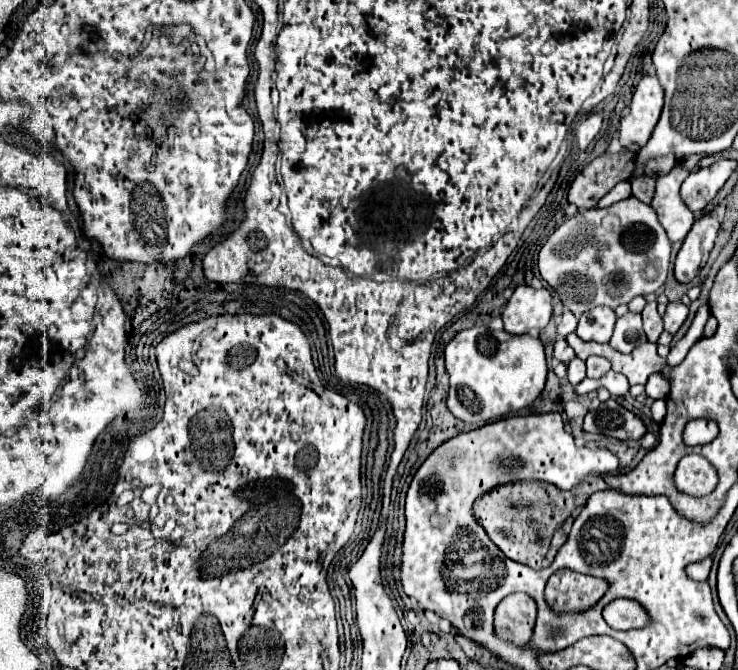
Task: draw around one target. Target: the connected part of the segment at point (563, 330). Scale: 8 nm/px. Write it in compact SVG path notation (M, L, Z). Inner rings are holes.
M566 311L566 313L562 315L560 325L558 325L558 335L560 335L560 337L566 337L568 333L574 333L574 331L576 331L576 323L578 323L578 319L576 319L570 311Z

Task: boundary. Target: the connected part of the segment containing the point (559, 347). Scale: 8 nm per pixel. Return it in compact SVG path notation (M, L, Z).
M556 339L554 343L554 357L562 363L568 363L574 357L574 349L566 343L566 339Z

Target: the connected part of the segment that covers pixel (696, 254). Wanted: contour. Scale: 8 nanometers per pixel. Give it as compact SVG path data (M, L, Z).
M710 215L700 217L692 225L674 261L674 277L678 283L690 283L706 265L718 229L720 223L716 221L716 217Z

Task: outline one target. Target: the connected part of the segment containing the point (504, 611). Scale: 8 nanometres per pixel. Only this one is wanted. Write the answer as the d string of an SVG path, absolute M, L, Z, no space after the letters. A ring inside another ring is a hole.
M512 593L500 601L494 613L494 631L500 639L526 645L532 637L536 603L524 593Z

